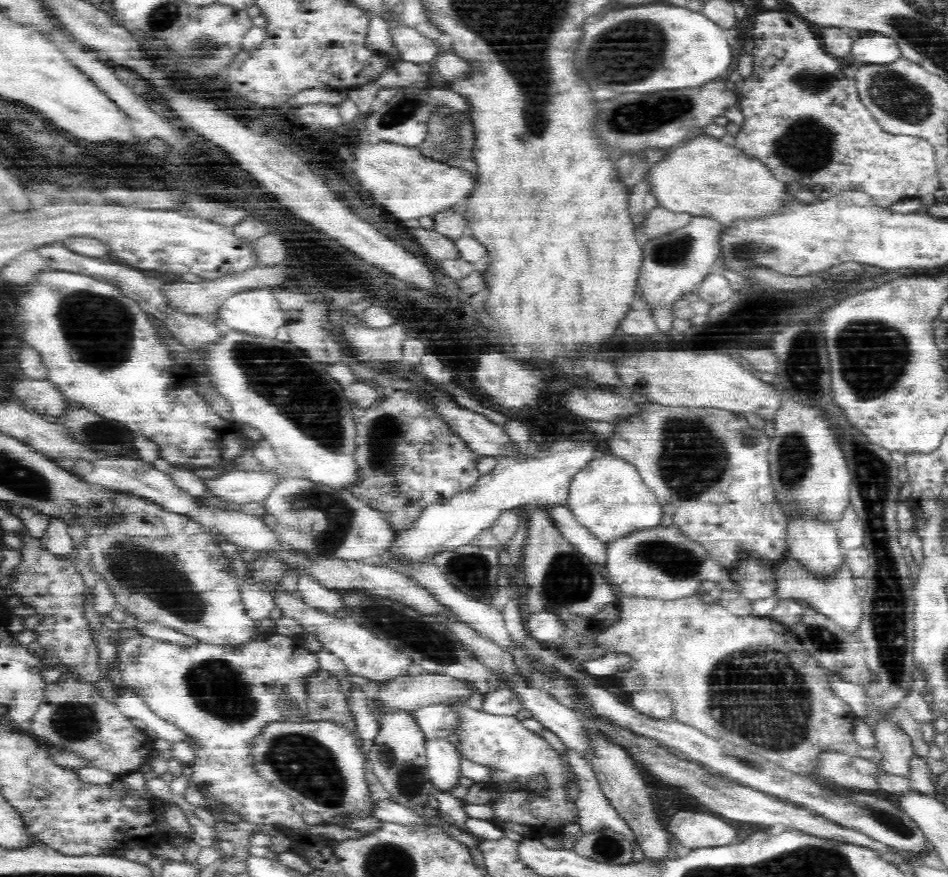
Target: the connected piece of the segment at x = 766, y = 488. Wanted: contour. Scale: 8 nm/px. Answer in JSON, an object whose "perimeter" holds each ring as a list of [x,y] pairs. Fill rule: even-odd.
{"perimeter":[[[652,401],[636,402],[636,407],[638,412],[612,423],[604,448],[636,468],[642,481],[657,496],[663,512],[672,515],[673,522],[690,538],[704,543],[728,570],[736,562],[737,548],[742,545],[744,549],[754,547],[768,559],[784,558],[784,552],[787,552],[787,515],[774,492],[768,437],[763,433],[762,448],[744,444],[744,438],[755,438],[757,432],[746,416],[733,410],[712,406],[669,406]]]}

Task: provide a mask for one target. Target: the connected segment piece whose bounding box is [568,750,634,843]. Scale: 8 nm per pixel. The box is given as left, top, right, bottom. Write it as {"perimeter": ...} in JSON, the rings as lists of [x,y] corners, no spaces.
{"perimeter":[[[568,750],[569,764],[579,788],[578,798],[575,800],[575,810],[579,815],[579,824],[585,830],[594,828],[614,828],[624,834],[629,842],[634,842],[632,831],[622,818],[616,813],[606,795],[600,788],[598,773],[594,767],[583,758]]]}

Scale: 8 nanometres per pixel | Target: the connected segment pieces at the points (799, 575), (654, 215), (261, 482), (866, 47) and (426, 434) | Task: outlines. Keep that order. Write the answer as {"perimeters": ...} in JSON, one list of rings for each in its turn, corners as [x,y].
{"perimeters":[[[[787,554],[783,559],[778,572],[776,572],[776,582],[778,582],[777,597],[782,599],[802,599],[806,600],[814,609],[818,609],[820,613],[824,613],[846,630],[858,627],[862,616],[862,603],[860,595],[856,593],[856,585],[854,585],[854,573],[846,556],[839,562],[839,565],[828,571],[827,573],[818,573],[812,567],[808,567],[804,561],[800,561],[798,557]]],[[[658,205],[651,210],[648,214],[648,220],[644,222],[644,226],[637,233],[640,238],[660,236],[682,228],[690,222],[692,217],[692,213],[686,211],[676,212]]],[[[265,469],[262,472],[234,470],[213,477],[200,480],[206,486],[206,496],[215,496],[238,507],[248,502],[264,502],[280,482],[277,476]]],[[[883,34],[858,36],[852,43],[851,54],[859,64],[888,64],[902,57],[898,43]]],[[[422,389],[395,391],[383,398],[378,406],[365,410],[364,416],[356,420],[356,459],[367,478],[365,484],[352,494],[368,505],[388,511],[394,533],[407,527],[426,506],[448,500],[476,484],[480,474],[476,469],[476,454],[468,448],[466,441],[450,427],[439,404],[426,397]]]]}

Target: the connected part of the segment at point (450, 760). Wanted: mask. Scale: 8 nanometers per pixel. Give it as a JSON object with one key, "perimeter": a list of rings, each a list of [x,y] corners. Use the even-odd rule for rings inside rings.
{"perimeter":[[[449,739],[428,740],[428,774],[431,788],[440,794],[454,794],[460,786],[462,755]]]}

